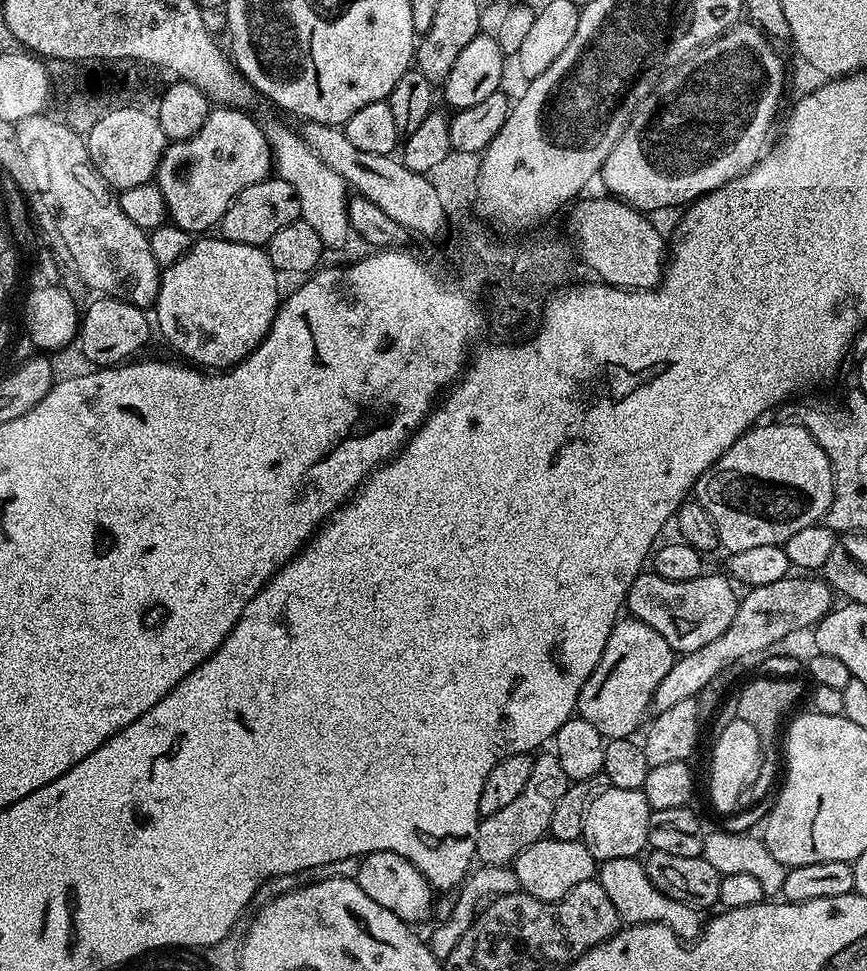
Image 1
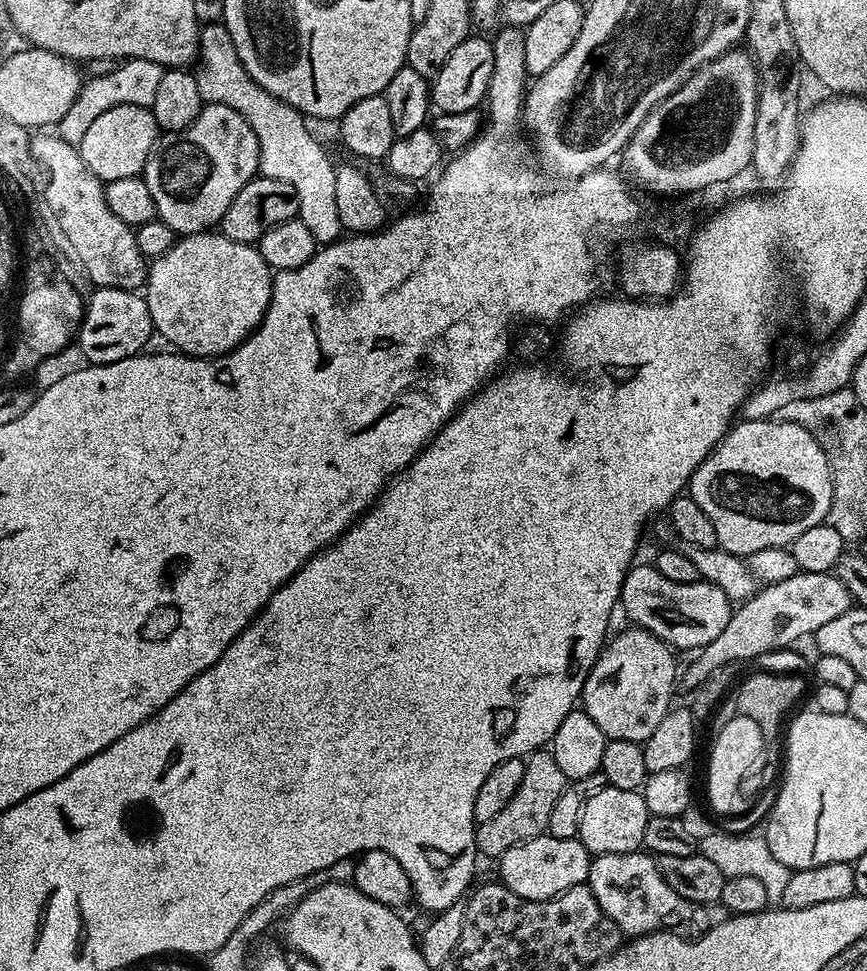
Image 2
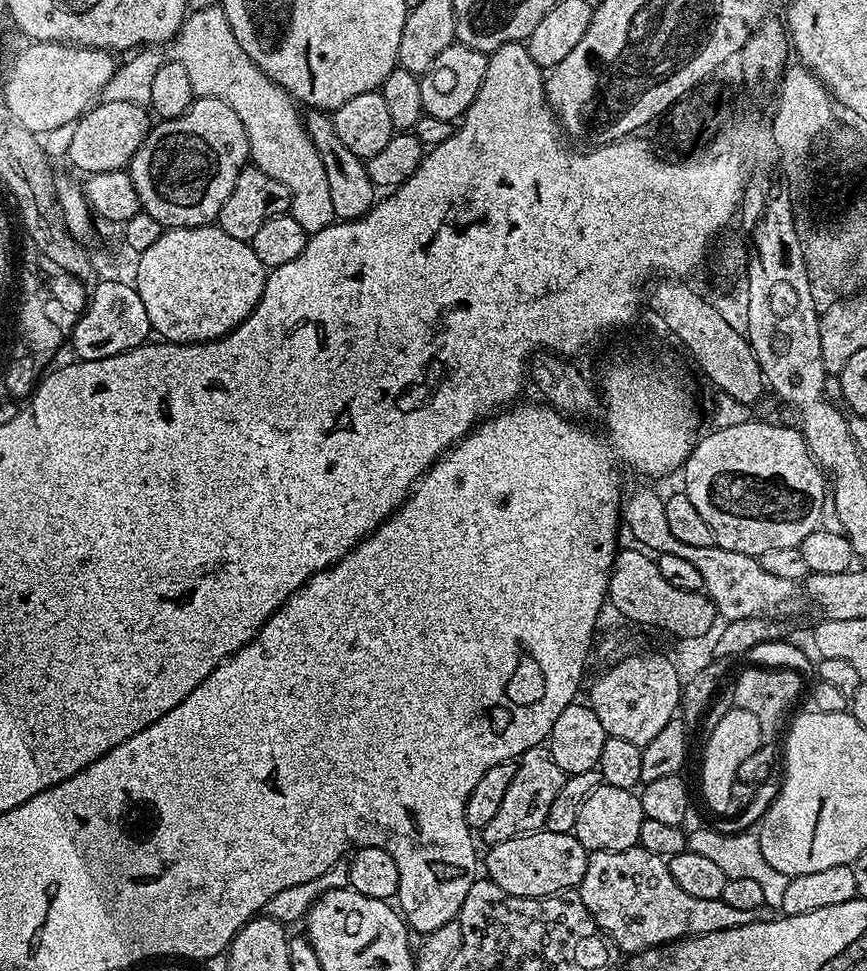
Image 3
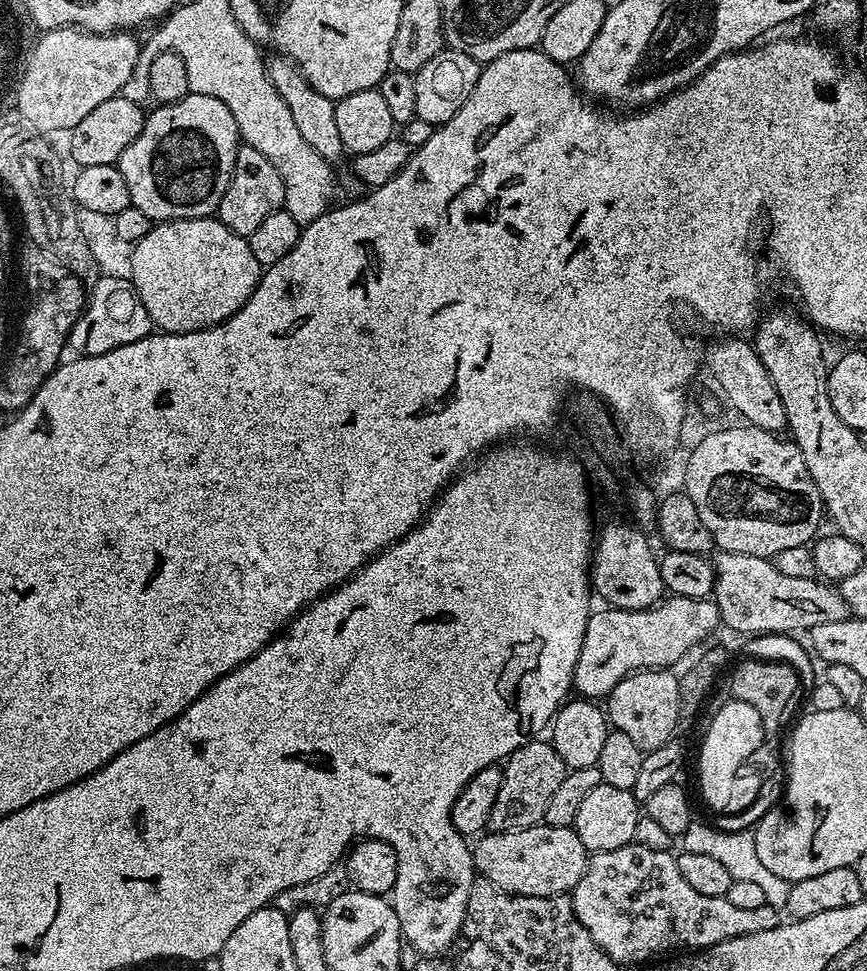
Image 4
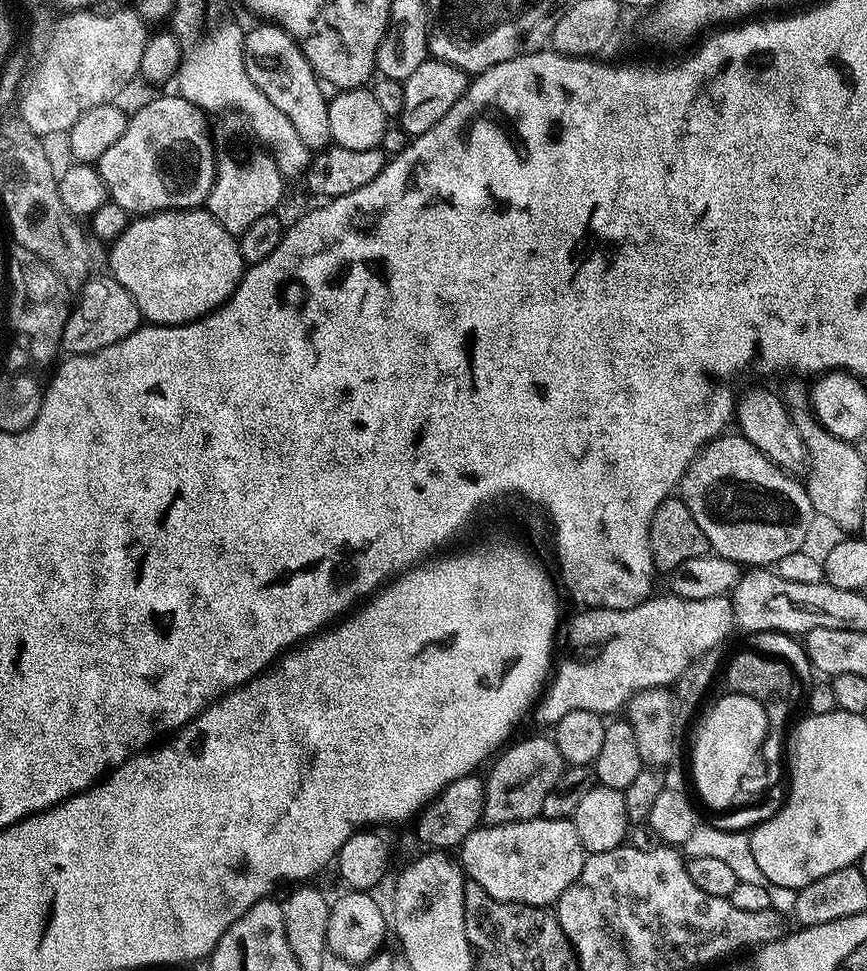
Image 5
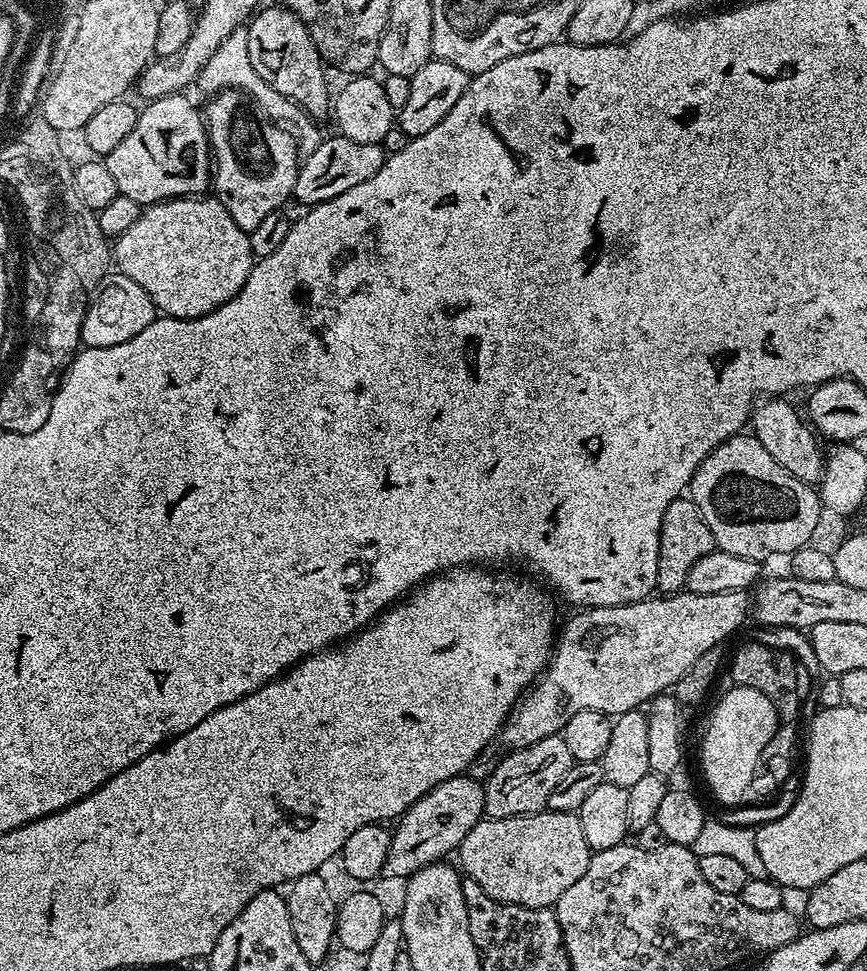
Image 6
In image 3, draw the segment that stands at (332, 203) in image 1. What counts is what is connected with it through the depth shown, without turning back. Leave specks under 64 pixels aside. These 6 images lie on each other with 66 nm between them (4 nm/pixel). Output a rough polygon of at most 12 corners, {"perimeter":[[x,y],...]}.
{"perimeter":[[223,7],[172,42],[193,95],[238,114],[249,157],[309,235],[333,223],[295,101],[250,61]]}

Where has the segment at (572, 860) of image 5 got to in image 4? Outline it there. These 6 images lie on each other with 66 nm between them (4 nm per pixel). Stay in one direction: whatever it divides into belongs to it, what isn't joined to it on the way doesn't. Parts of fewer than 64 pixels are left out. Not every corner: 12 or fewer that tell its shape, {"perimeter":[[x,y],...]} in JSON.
{"perimeter":[[575,827],[481,835],[472,866],[511,896],[575,888]]}

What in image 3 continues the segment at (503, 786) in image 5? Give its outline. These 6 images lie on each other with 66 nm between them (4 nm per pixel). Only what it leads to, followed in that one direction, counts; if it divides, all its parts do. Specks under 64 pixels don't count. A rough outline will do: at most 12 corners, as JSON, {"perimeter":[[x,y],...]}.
{"perimeter":[[547,746],[515,761],[499,809],[491,846],[541,831],[564,771]]}

